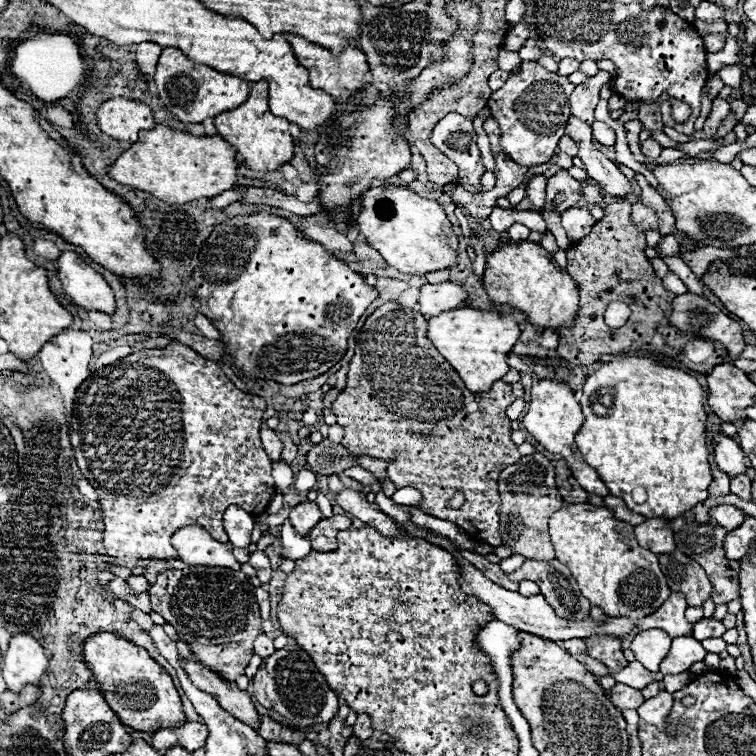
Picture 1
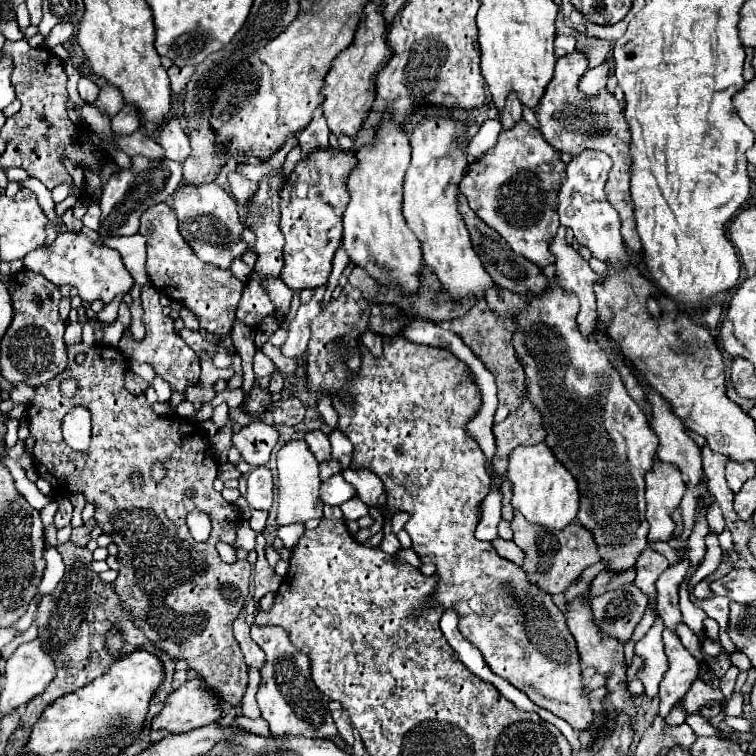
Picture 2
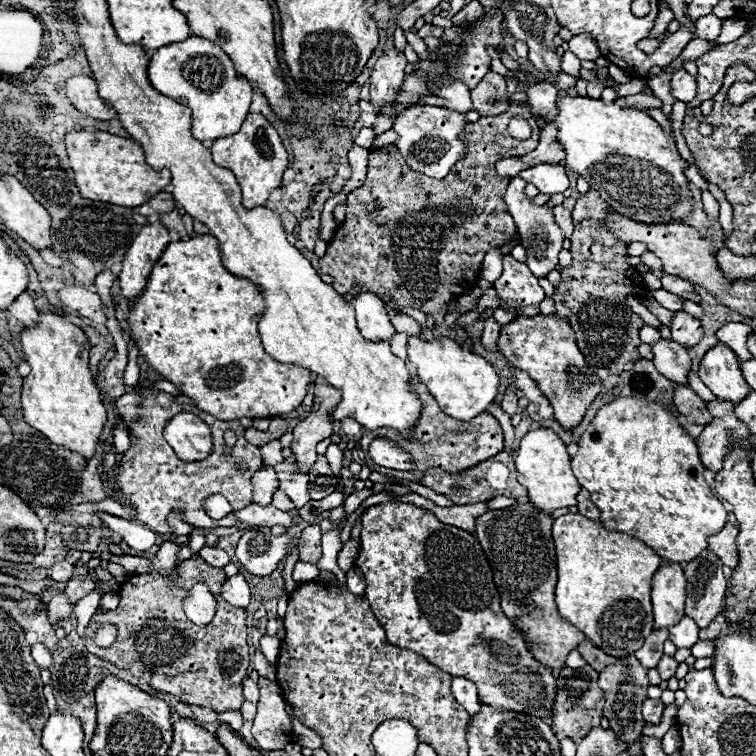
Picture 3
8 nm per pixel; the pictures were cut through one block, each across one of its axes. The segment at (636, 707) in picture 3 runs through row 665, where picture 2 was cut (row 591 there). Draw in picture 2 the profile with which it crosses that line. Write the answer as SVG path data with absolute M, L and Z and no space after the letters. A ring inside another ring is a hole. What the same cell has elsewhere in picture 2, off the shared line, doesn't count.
M626 584L614 592L606 592L598 598L592 598L590 602L594 624L604 634L610 634L622 644L630 640L634 626L646 612L646 606L646 594L642 594L634 584Z

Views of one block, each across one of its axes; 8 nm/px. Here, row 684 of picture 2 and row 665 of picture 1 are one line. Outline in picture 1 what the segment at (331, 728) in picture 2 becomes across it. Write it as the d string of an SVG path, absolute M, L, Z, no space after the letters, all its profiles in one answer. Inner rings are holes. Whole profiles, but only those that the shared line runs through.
M284 646L282 650L276 650L272 656L264 658L256 676L252 678L254 696L256 700L266 706L274 708L280 716L284 716L290 726L304 730L308 726L330 722L338 712L338 700L336 692L330 690L324 676L314 666L310 654L302 650L300 646Z

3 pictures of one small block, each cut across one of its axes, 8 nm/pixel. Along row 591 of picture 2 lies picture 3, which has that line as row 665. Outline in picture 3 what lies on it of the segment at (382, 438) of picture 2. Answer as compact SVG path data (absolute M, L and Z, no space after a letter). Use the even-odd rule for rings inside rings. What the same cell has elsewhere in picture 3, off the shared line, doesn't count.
M382 502L382 504L376 504L376 506L370 506L364 514L362 514L362 532L360 532L360 550L358 550L358 556L356 556L356 562L354 562L354 568L360 570L360 574L364 576L366 580L366 600L370 602L370 608L376 616L376 620L382 624L384 632L386 632L386 638L390 644L398 646L398 648L406 648L406 650L412 650L420 656L424 656L430 664L438 666L440 670L452 674L452 676L466 676L468 680L472 680L476 686L478 686L478 696L484 704L490 704L494 708L500 708L500 710L518 710L518 712L528 712L532 716L538 716L538 718L544 718L548 720L550 716L550 710L552 710L552 704L554 704L554 696L556 696L556 682L554 682L554 676L550 672L550 668L544 668L542 664L538 664L534 660L534 656L528 652L526 648L526 642L524 638L514 630L514 626L510 624L510 620L504 616L502 608L500 608L500 598L498 598L498 590L494 586L494 580L492 580L492 570L488 566L488 560L480 548L480 542L466 530L460 530L456 526L450 526L450 524L444 524L440 522L430 510L424 510L424 508L418 508L414 504L402 504L402 502Z

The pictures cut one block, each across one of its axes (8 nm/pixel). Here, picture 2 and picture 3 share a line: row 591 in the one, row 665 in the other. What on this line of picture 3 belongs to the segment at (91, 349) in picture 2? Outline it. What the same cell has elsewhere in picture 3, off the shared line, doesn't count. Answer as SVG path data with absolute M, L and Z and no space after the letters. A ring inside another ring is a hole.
M190 558L168 576L158 572L130 576L120 586L118 608L96 616L88 626L88 630L94 630L102 624L112 624L118 630L116 640L110 648L100 648L88 636L86 648L98 658L128 670L148 686L178 696L186 704L212 708L214 712L240 710L244 702L242 678L250 662L246 610L218 600L214 620L206 626L192 626L184 614L182 598L196 582L208 584L210 592L218 594L226 582L226 574L222 568L208 566L202 558Z

